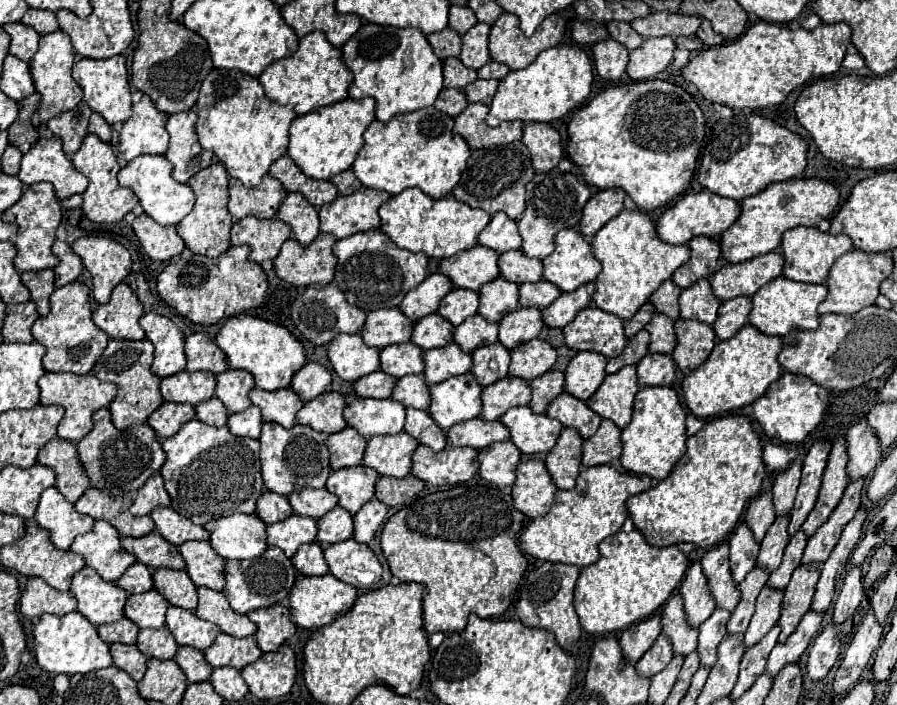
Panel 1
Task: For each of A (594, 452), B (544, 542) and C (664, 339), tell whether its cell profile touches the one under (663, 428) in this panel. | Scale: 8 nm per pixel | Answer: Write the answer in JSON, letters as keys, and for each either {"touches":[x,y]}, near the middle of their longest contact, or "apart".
{"A":{"touches":[620,444]},"B":{"touches":[640,474]},"C":"apart"}

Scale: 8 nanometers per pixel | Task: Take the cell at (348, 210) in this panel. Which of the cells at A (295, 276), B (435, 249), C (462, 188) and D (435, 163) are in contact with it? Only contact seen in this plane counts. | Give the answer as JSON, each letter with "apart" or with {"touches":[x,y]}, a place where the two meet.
{"A":{"touches":[329,233]},"B":{"touches":[378,211]},"C":"apart","D":{"touches":[378,188]}}

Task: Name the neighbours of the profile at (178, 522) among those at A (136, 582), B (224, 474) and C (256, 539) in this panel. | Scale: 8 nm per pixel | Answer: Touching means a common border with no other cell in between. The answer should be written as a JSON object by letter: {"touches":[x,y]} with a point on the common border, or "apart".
{"A":"apart","B":{"touches":[184,516]},"C":{"touches":[207,531]}}

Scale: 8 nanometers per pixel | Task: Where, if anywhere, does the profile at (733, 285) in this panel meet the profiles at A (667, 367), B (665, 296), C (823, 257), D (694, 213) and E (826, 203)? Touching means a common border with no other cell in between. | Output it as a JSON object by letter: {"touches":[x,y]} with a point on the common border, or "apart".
{"A":"apart","B":"apart","C":{"touches":[783,261]},"D":"apart","E":{"touches":[754,257]}}

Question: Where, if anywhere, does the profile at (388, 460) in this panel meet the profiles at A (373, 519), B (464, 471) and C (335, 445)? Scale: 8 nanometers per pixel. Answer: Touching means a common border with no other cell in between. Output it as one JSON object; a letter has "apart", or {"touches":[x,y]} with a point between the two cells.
{"A":"apart","B":{"touches":[411,459]},"C":{"touches":[363,452]}}

